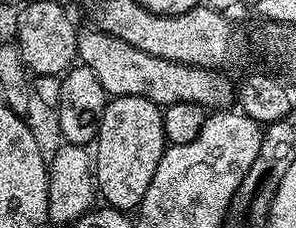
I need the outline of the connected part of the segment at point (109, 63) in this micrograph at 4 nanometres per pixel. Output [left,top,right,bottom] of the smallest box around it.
[77,26,235,112]

